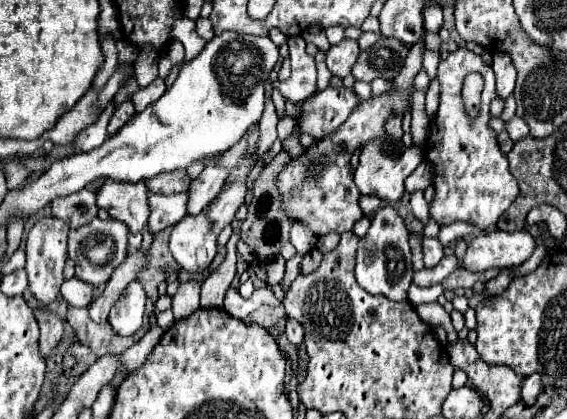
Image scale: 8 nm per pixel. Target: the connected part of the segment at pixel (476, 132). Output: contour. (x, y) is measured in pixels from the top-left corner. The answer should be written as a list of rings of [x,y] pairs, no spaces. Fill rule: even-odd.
[[[456,49],[440,61],[436,79],[440,81],[440,107],[430,123],[430,137],[426,145],[426,159],[434,165],[432,185],[436,189],[434,201],[430,203],[430,213],[438,225],[468,221],[482,229],[494,229],[498,217],[514,203],[514,197],[518,197],[518,183],[508,169],[506,155],[498,147],[496,133],[488,127],[488,105],[496,97],[492,67],[486,67],[480,55],[468,49]],[[470,73],[480,73],[484,79],[476,119],[468,117],[462,99],[462,85]]]

